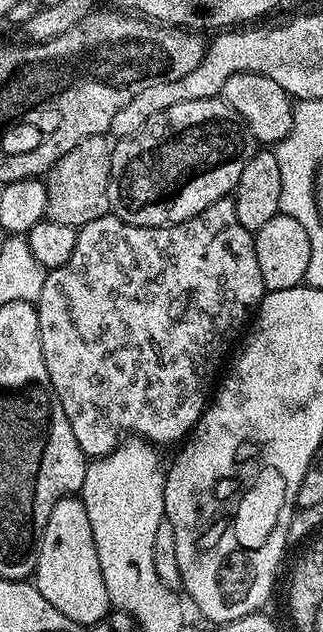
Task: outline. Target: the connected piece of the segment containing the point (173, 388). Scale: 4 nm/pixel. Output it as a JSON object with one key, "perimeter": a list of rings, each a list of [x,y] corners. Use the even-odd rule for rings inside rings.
{"perimeter":[[[227,196],[216,200],[216,204],[208,204],[204,212],[171,226],[133,226],[120,220],[113,212],[100,216],[100,220],[92,220],[81,226],[76,238],[76,248],[72,248],[72,256],[68,256],[68,260],[60,264],[60,268],[47,273],[44,288],[40,291],[36,305],[44,364],[48,367],[52,388],[56,388],[60,404],[64,404],[64,416],[68,416],[68,424],[72,424],[72,434],[76,436],[76,442],[80,444],[87,459],[93,460],[111,454],[119,442],[123,441],[124,436],[129,434],[144,438],[151,444],[181,443],[202,419],[202,414],[211,401],[216,379],[223,369],[222,361],[225,360],[230,345],[234,341],[235,343],[239,341],[240,335],[247,329],[252,315],[257,311],[258,305],[262,303],[262,297],[267,292],[264,276],[260,276],[260,263],[256,261],[254,234],[248,228],[244,228],[244,224],[240,224],[240,216],[236,216],[233,197]]]}

